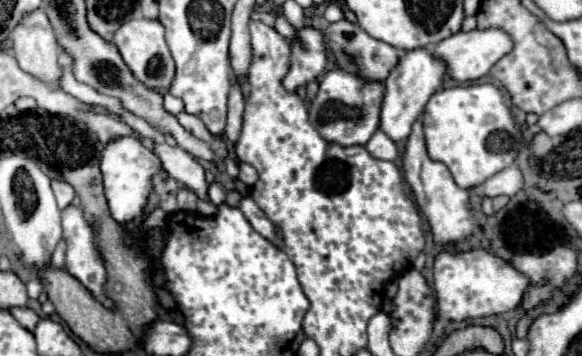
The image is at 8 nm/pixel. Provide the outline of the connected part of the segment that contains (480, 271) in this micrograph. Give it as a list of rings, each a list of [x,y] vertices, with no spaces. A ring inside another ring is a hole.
[[[474,247],[470,251],[440,251],[432,269],[438,315],[458,323],[510,311],[520,303],[528,287],[526,275],[518,273],[504,259],[482,247]]]

